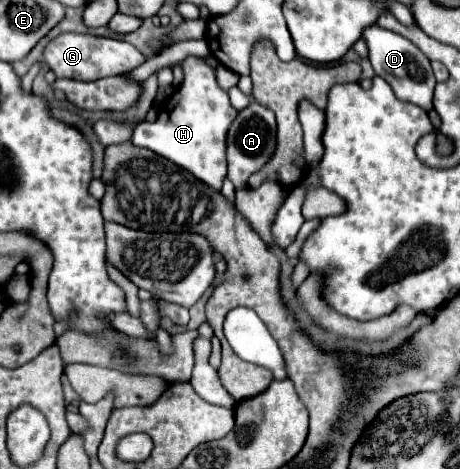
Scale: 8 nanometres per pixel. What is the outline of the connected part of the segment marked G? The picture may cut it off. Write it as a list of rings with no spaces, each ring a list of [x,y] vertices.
[[[62,33],[52,39],[44,51],[44,63],[56,73],[56,77],[80,79],[80,81],[96,81],[102,77],[122,75],[130,69],[142,65],[146,57],[128,41],[110,39],[110,37],[96,37],[86,33]]]

